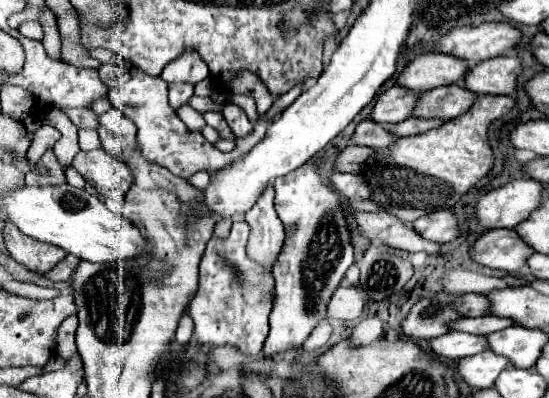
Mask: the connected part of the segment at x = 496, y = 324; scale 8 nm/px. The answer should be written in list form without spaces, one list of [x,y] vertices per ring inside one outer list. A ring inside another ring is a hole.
[[[484,315],[484,317],[476,317],[476,319],[456,319],[450,323],[452,331],[464,331],[464,333],[472,333],[472,335],[488,335],[494,331],[500,331],[508,325],[514,325],[514,321],[504,319],[504,317],[494,317],[494,315]]]

